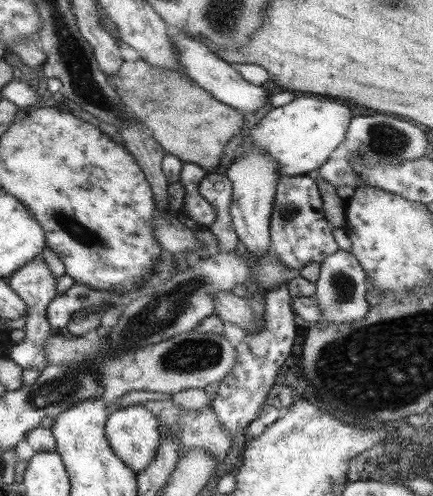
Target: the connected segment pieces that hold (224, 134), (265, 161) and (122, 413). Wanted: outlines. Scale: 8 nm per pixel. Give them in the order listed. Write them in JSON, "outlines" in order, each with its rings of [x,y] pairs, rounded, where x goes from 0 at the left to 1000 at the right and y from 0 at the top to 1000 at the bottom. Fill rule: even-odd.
{"outlines":[[[[330,119],[284,123],[249,165],[282,210],[344,258],[376,302],[418,329],[453,331],[476,347],[501,345],[520,292],[561,254],[561,226],[497,202],[430,151],[353,135]]],[[[575,300],[557,310],[552,323],[536,327],[515,351],[529,361],[536,375],[529,431],[533,452],[547,480],[561,488],[570,508],[587,518],[600,518],[619,504],[624,490],[621,450],[637,389],[637,371],[647,361],[642,331],[630,327],[617,310]]],[[[328,815],[298,817],[249,835],[240,877],[261,915],[312,956],[326,952],[356,923],[370,875],[360,843]]]]}

